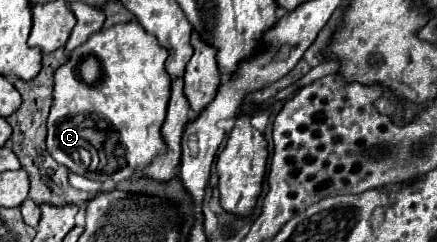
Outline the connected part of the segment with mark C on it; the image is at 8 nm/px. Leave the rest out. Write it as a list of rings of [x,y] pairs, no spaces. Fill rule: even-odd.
[[[126,22],[126,24],[114,24],[106,30],[100,30],[96,34],[92,34],[92,38],[88,38],[88,42],[84,42],[84,46],[78,46],[76,50],[72,50],[72,54],[68,56],[68,62],[64,66],[60,66],[60,70],[56,70],[54,74],[54,100],[52,100],[52,110],[48,114],[48,138],[46,138],[46,150],[48,154],[62,166],[66,166],[70,172],[74,174],[80,174],[80,176],[86,176],[90,180],[100,180],[104,184],[110,184],[110,186],[116,186],[120,182],[128,182],[136,172],[140,172],[158,152],[164,150],[164,140],[162,140],[162,134],[160,134],[160,126],[166,118],[166,106],[168,106],[168,98],[170,98],[170,76],[166,74],[164,70],[164,62],[168,58],[168,50],[162,48],[156,38],[152,38],[152,34],[148,34],[138,22]],[[88,56],[94,56],[98,62],[100,62],[100,80],[94,82],[94,84],[86,84],[80,76],[80,64],[88,58]]]

